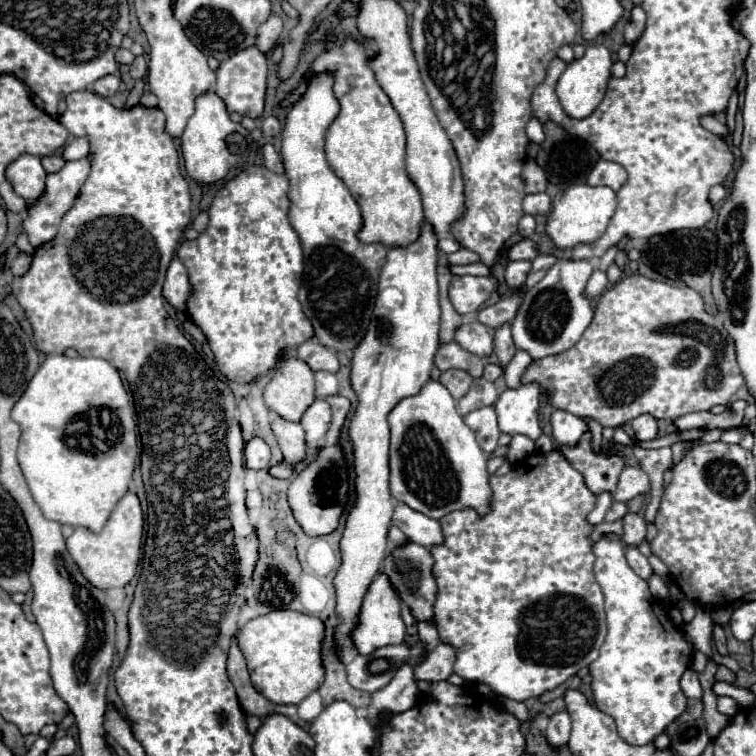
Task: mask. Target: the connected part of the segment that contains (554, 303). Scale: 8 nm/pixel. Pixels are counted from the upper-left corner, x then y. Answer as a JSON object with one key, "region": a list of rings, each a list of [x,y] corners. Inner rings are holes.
{"region":[[[559,259],[547,271],[547,275],[525,293],[519,313],[511,323],[515,347],[527,351],[533,359],[557,355],[573,347],[593,321],[595,307],[593,301],[585,295],[585,285],[591,273],[593,267],[589,265],[589,261]]]}

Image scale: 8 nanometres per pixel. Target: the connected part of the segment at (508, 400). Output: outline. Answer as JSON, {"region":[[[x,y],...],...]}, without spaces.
{"region":[[[531,381],[517,389],[507,389],[499,395],[497,403],[493,405],[499,419],[499,429],[503,433],[515,435],[525,433],[533,441],[539,439],[542,429],[539,427],[539,383]]]}

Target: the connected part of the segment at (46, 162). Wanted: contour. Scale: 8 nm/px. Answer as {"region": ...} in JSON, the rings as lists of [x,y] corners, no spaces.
{"region":[[[47,155],[47,157],[43,157],[43,167],[45,167],[47,173],[57,173],[57,171],[61,171],[63,165],[65,165],[65,159],[61,159],[61,157],[57,157],[57,155]]]}

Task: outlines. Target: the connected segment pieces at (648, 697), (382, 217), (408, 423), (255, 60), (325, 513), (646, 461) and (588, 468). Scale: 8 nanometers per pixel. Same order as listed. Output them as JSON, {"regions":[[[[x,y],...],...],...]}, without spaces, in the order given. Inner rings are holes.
{"regions":[[[[603,535],[593,543],[593,555],[593,571],[605,595],[609,627],[599,657],[589,665],[595,705],[615,719],[617,733],[629,745],[647,745],[685,711],[687,697],[679,687],[679,679],[691,663],[693,649],[679,635],[659,599],[651,595],[647,581],[627,565],[625,543],[619,535]]],[[[347,37],[341,47],[325,49],[311,65],[309,73],[317,71],[331,71],[335,75],[335,97],[341,103],[341,111],[337,119],[331,123],[325,135],[325,153],[331,169],[337,177],[349,187],[353,199],[357,201],[363,217],[363,227],[359,229],[357,237],[363,243],[381,243],[385,247],[407,247],[415,243],[421,235],[423,227],[423,205],[417,187],[411,183],[405,171],[405,131],[403,123],[393,109],[389,97],[379,87],[373,71],[367,67],[367,59],[375,55],[375,47],[371,43],[357,43],[353,37]]],[[[427,381],[419,395],[403,399],[391,413],[391,495],[407,507],[443,519],[457,509],[475,509],[485,517],[491,511],[487,455],[475,441],[473,431],[455,409],[455,399],[439,381]]],[[[249,47],[245,51],[239,51],[237,55],[231,55],[217,69],[215,93],[225,101],[229,111],[247,115],[251,119],[261,117],[265,105],[265,89],[267,89],[267,57],[257,47]]],[[[331,395],[327,399],[327,403],[333,409],[333,421],[331,421],[331,427],[329,427],[325,443],[323,443],[325,447],[319,451],[317,461],[311,461],[295,477],[295,481],[289,485],[289,491],[287,491],[289,505],[291,505],[293,513],[295,513],[295,519],[299,521],[303,531],[307,535],[311,535],[311,537],[327,535],[327,533],[331,533],[339,525],[339,517],[341,517],[343,507],[347,503],[347,489],[349,489],[347,467],[345,467],[345,459],[341,455],[341,449],[337,445],[337,437],[339,437],[339,431],[343,427],[343,421],[347,417],[347,411],[349,411],[351,403],[349,403],[349,399],[345,399],[341,395]]],[[[641,447],[633,448],[633,453],[643,471],[647,475],[651,475],[651,503],[645,511],[645,521],[653,521],[659,501],[661,501],[661,493],[663,493],[663,473],[671,467],[673,463],[673,455],[671,455],[671,447],[663,447],[663,449],[643,449]]],[[[585,431],[581,435],[579,443],[559,447],[561,455],[565,455],[565,459],[577,471],[581,471],[581,475],[585,479],[585,485],[589,487],[589,491],[593,491],[593,495],[599,495],[603,491],[615,493],[619,475],[625,467],[625,459],[617,453],[613,441],[609,443],[609,449],[611,449],[609,455],[603,453],[603,449],[599,449],[595,453],[591,431]]]]}

